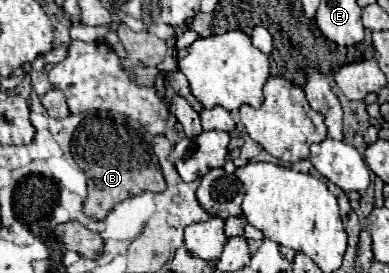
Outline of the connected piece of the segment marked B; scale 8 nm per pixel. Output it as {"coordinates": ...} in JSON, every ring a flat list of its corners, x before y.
{"coordinates":[[99,112,83,122,75,140,75,162,87,174,91,188,85,198,85,214,93,220,105,220,107,214,123,200,141,192,163,192,165,180,151,146,131,128,123,114]]}

